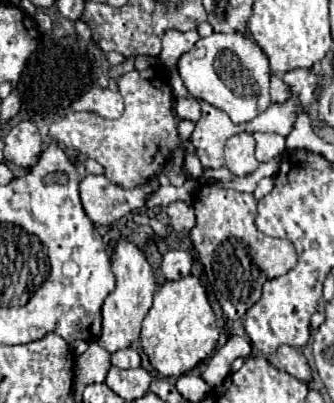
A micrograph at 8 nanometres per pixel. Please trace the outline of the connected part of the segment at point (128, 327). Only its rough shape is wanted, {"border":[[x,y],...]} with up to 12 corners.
{"border":[[121,238],[117,286],[97,342],[109,352],[139,340],[157,284],[145,252]]}

